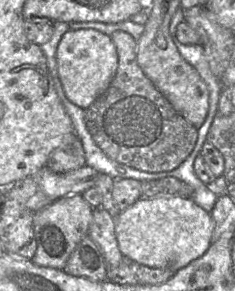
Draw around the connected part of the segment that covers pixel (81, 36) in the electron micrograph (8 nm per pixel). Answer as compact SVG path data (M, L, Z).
M93 29L65 32L56 50L56 60L65 96L83 110L106 91L118 67L118 55L111 38Z

